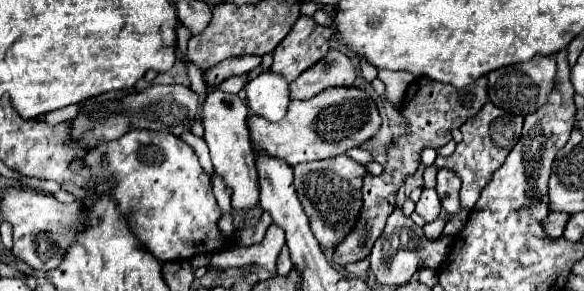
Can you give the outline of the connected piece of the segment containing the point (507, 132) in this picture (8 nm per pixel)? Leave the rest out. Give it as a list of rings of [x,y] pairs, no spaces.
[[[487,102],[473,118],[469,118],[469,122],[461,126],[463,140],[457,144],[455,152],[451,156],[437,156],[435,160],[437,168],[451,168],[463,180],[463,186],[461,186],[463,208],[475,206],[477,198],[481,196],[481,190],[487,186],[493,172],[501,168],[509,150],[517,144],[517,138],[521,136],[521,126],[523,126],[523,116],[511,116],[505,110]]]

